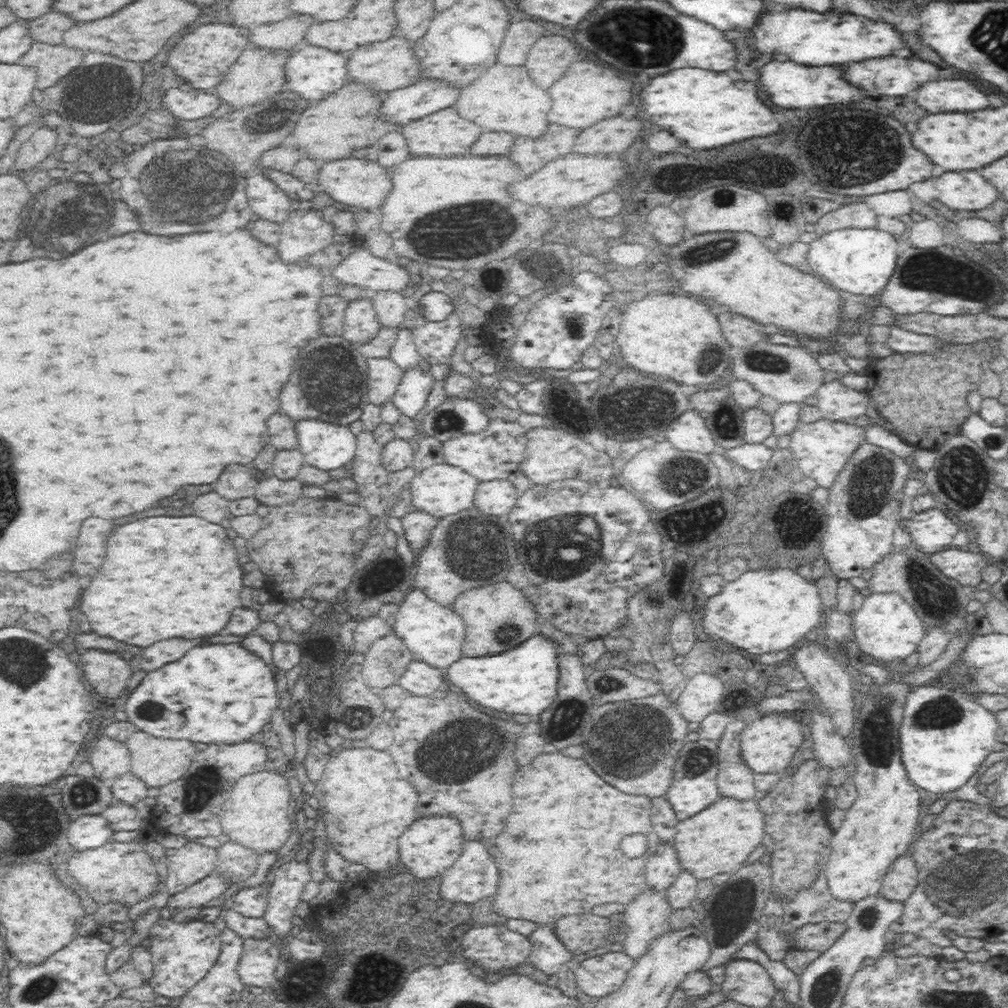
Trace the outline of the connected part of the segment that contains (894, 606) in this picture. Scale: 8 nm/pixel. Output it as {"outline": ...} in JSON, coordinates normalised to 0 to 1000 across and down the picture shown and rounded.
{"outline":[[[887,586],[859,591],[855,603],[847,607],[845,613],[849,639],[867,655],[897,655],[903,652],[910,645],[919,624],[916,615],[909,611],[907,603]]]}

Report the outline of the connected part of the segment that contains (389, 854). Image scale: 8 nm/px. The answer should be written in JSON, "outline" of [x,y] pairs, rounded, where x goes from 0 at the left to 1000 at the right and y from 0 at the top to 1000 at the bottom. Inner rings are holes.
{"outline":[[[371,742],[341,744],[325,754],[325,758],[321,760],[319,772],[313,776],[313,782],[315,782],[315,796],[319,802],[319,812],[323,815],[323,829],[341,851],[359,855],[367,863],[383,863],[395,857],[397,853],[395,831],[413,813],[415,786],[403,772],[399,774],[385,746],[371,744]]]}

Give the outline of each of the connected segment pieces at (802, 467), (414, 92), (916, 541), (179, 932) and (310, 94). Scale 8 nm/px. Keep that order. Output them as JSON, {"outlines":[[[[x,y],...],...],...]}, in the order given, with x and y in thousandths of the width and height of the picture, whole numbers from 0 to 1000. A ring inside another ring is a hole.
{"outlines":[[[[813,417],[808,421],[792,421],[792,427],[785,430],[786,438],[784,446],[788,452],[788,458],[796,470],[812,478],[812,482],[823,484],[829,476],[829,470],[836,468],[843,452],[851,446],[851,440],[859,437],[855,425],[835,419]]],[[[413,78],[405,87],[387,91],[379,99],[375,117],[391,125],[403,125],[411,119],[444,107],[452,97],[454,91],[446,89],[440,81]]],[[[927,504],[910,508],[904,515],[895,516],[894,521],[904,532],[905,540],[923,550],[944,543],[944,536],[952,527],[950,520]]],[[[169,910],[152,914],[147,925],[147,942],[153,958],[150,977],[157,988],[176,993],[199,974],[216,952],[220,940],[218,927],[212,915],[173,915]]],[[[306,46],[302,50],[290,52],[288,58],[282,63],[282,77],[284,77],[284,91],[294,93],[296,97],[308,101],[308,99],[321,99],[325,93],[333,91],[343,81],[343,60],[337,54]]]]}

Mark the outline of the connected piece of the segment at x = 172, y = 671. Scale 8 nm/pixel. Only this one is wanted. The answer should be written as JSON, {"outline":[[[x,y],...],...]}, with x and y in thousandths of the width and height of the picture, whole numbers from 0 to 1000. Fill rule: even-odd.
{"outline":[[[208,639],[188,645],[185,653],[173,659],[147,667],[141,679],[129,684],[123,704],[131,718],[151,730],[232,738],[260,726],[276,694],[272,667],[258,651],[238,639]]]}

